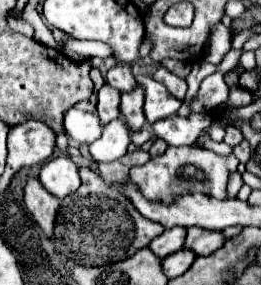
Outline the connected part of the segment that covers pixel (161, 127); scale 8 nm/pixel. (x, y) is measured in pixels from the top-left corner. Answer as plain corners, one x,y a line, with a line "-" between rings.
191,113
187,117
171,115
167,119
159,119
151,123
151,133
165,139
169,145
193,145
199,133
211,125
211,117
207,113

